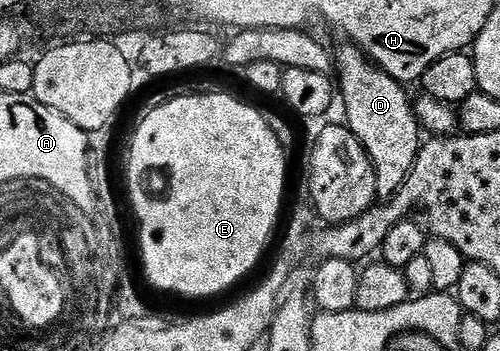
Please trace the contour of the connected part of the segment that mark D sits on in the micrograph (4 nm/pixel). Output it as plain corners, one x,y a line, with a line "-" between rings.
342,42
342,45
333,53
334,66
336,69
336,88
340,93
340,104
346,107
344,123
350,129
350,133
364,146
368,158
374,167
376,174
376,190
378,200
385,202
391,196
395,196
402,189
412,166
418,157
420,139
420,125
416,115
415,105
412,100
406,97
407,89
392,79
382,68
378,67
362,49
349,42

